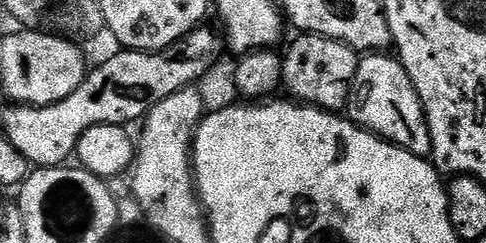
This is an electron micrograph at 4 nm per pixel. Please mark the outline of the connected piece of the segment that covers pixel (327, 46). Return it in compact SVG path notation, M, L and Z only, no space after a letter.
M300 34L297 38L283 55L283 87L291 94L288 96L304 105L321 107L324 111L342 112L351 94L360 52L347 43L321 35Z

